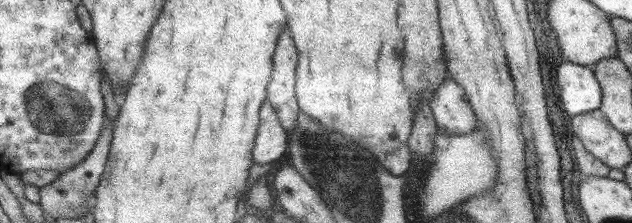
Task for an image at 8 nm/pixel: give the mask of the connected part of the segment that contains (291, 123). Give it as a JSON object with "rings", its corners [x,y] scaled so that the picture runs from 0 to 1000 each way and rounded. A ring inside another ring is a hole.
{"rings":[[[460,126],[445,152],[435,251],[435,323],[427,377],[429,448],[456,587],[470,578],[478,484],[472,435],[475,224]]]}

